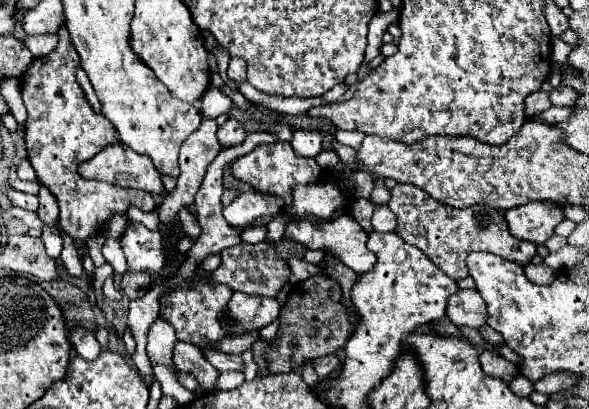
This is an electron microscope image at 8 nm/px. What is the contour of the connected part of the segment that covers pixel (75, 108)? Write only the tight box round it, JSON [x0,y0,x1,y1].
[22,24,156,240]

